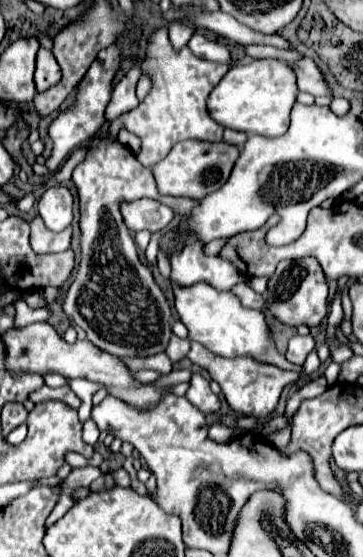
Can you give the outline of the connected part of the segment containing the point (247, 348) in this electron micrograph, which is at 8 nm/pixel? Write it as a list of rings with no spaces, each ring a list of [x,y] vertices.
[[[201,281],[189,287],[179,287],[173,283],[173,293],[175,293],[175,309],[183,321],[183,325],[189,329],[187,339],[171,339],[167,347],[167,357],[171,363],[179,363],[187,357],[191,343],[198,342],[216,355],[223,357],[239,357],[243,355],[253,355],[265,363],[273,363],[284,370],[302,372],[302,367],[287,363],[285,357],[279,357],[273,341],[269,339],[267,333],[267,323],[263,311],[253,311],[241,305],[241,301],[231,293],[231,291],[217,291],[209,283]]]

